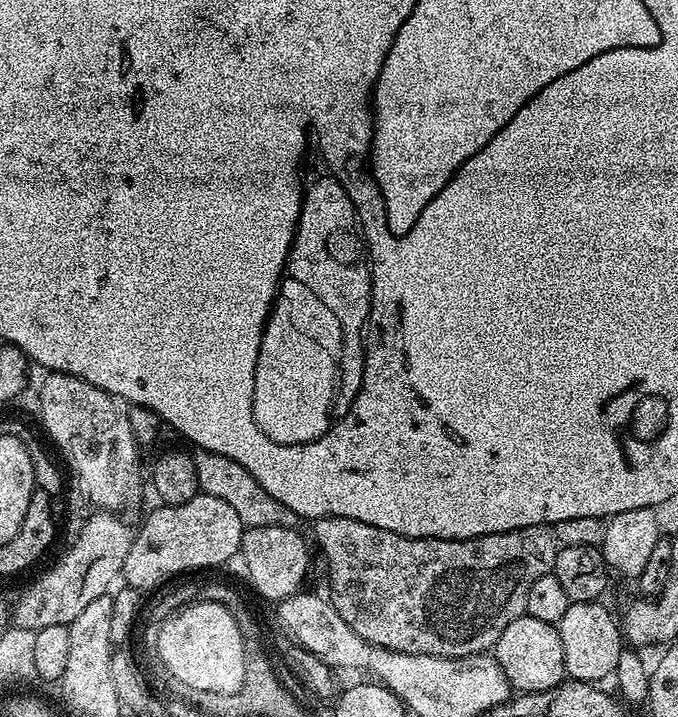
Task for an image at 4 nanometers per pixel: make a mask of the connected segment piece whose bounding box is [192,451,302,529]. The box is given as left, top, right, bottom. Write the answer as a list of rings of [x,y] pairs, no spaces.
[[[197,451],[193,455],[192,461],[194,470],[198,470],[198,486],[201,493],[205,496],[222,498],[222,502],[228,503],[248,528],[278,526],[279,528],[299,529],[301,527],[301,517],[296,516],[294,510],[290,510],[290,506],[282,506],[282,502],[278,502],[278,498],[270,498],[270,494],[266,494],[266,490],[262,490],[262,486],[258,486],[254,474],[250,474],[250,470],[238,466],[238,462],[234,462],[230,458],[222,458],[222,454],[201,451]]]

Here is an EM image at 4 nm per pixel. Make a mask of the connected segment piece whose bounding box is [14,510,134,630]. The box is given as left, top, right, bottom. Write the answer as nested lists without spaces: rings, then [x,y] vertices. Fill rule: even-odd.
[[[103,510],[89,515],[86,526],[82,526],[82,534],[67,545],[68,553],[53,568],[46,569],[14,604],[15,627],[17,624],[20,628],[35,630],[42,626],[70,625],[94,598],[105,595],[113,587],[112,579],[115,576],[117,579],[124,571],[134,535],[133,525],[128,525],[122,517]]]

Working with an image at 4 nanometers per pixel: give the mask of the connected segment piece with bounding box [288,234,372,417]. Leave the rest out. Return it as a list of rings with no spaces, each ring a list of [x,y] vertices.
[[[295,236],[288,253],[294,274],[316,290],[335,311],[343,327],[343,354],[340,355],[340,385],[333,402],[333,413],[344,416],[361,389],[365,373],[364,329],[372,304],[372,273],[366,246],[357,236]]]

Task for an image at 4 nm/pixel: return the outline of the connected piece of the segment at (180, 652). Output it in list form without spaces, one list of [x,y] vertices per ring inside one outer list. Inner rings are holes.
[[[197,600],[187,604],[185,608],[168,617],[167,622],[154,633],[154,650],[162,654],[162,662],[167,662],[168,669],[176,672],[180,680],[188,680],[188,684],[196,688],[212,688],[212,692],[232,692],[240,684],[240,672],[244,672],[244,660],[240,656],[246,647],[246,638],[240,632],[239,619],[228,609],[227,603],[219,600]]]

